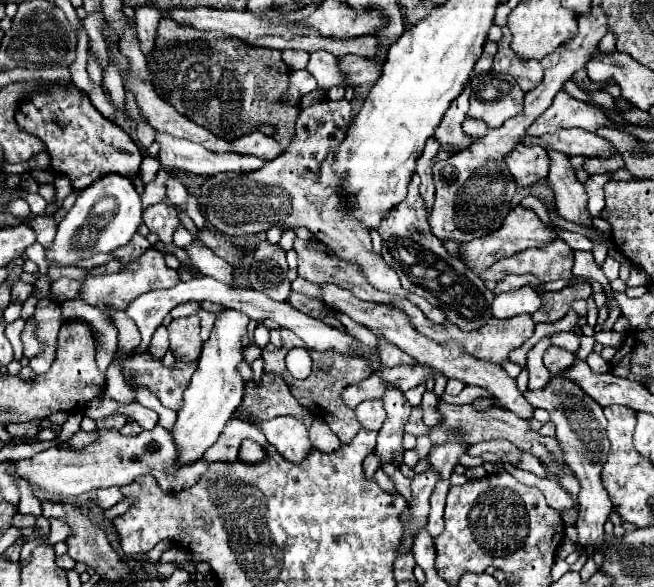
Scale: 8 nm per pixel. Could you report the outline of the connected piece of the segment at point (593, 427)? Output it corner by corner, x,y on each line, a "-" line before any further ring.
550,376
544,388
540,390
526,390
524,398
534,408
544,408
550,412
550,420
556,426
556,440
564,452
564,462
572,470
572,474
580,482
578,492
578,520
576,528
580,534
580,544
592,544
594,548
604,542
604,522
608,520
612,512
612,504
608,500
608,492
604,492
600,470
604,466
606,454
610,452
610,442
606,436
606,418
602,412
602,406
592,400
576,382
564,378
564,376

